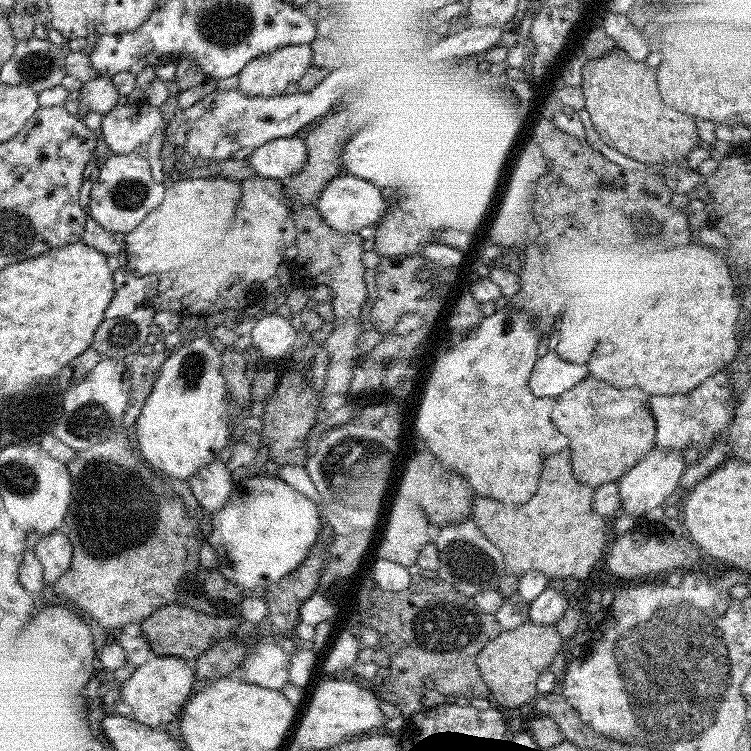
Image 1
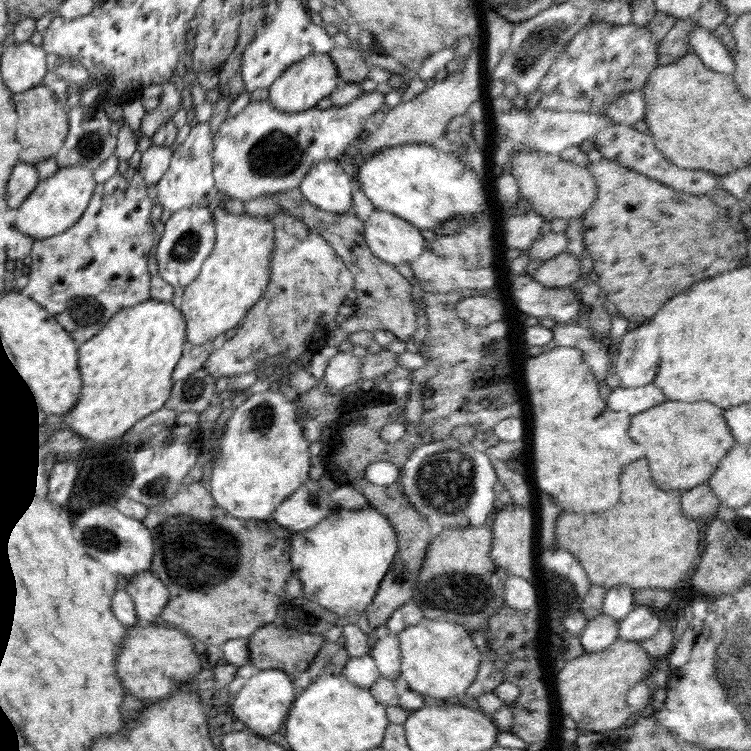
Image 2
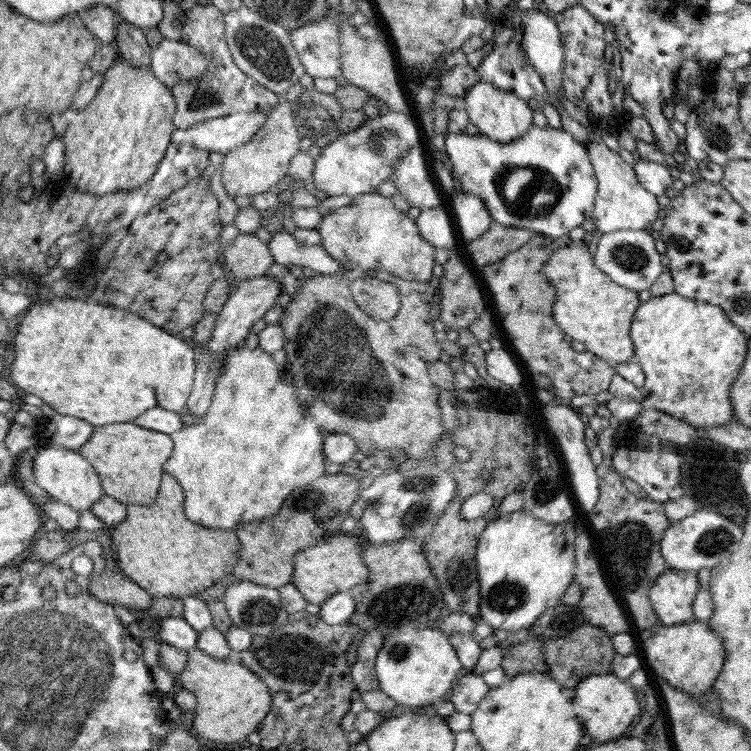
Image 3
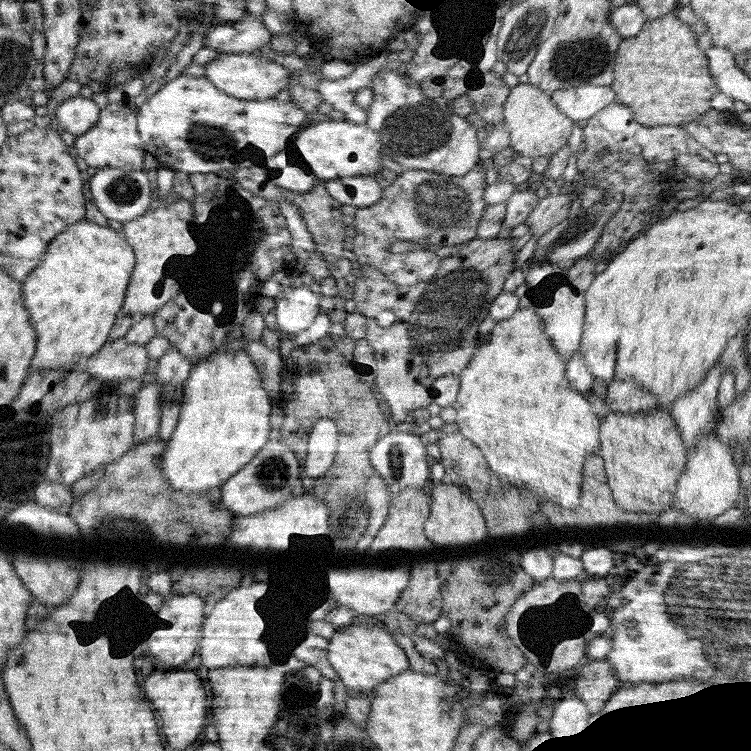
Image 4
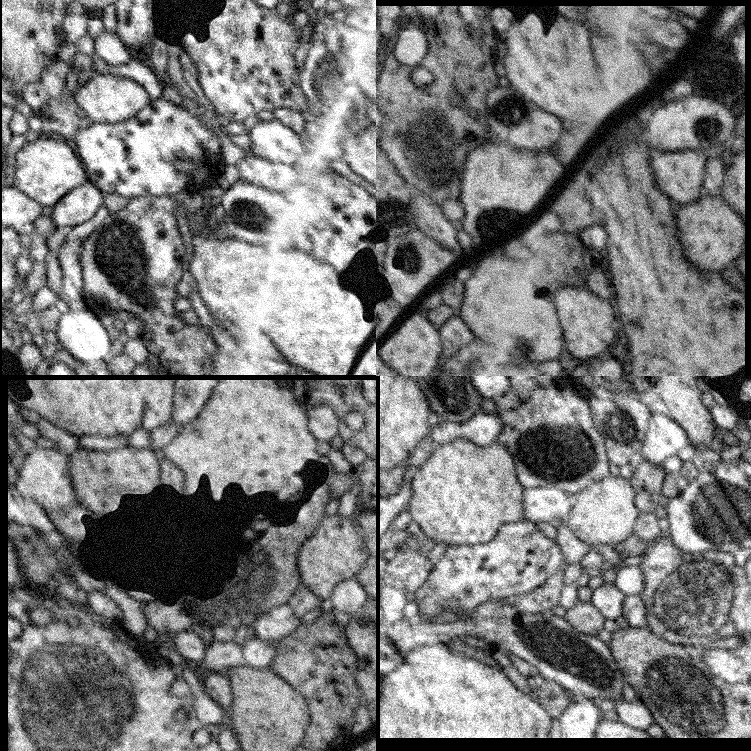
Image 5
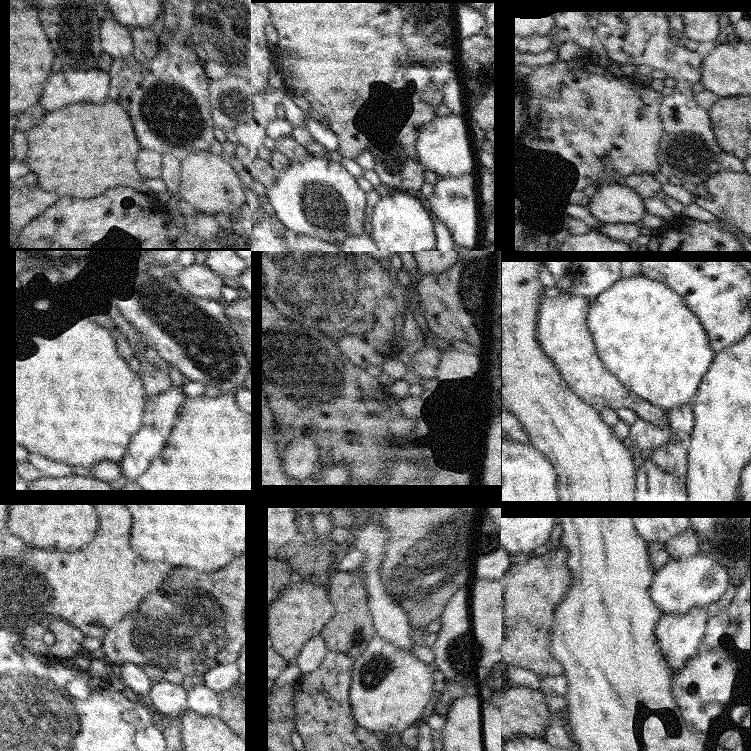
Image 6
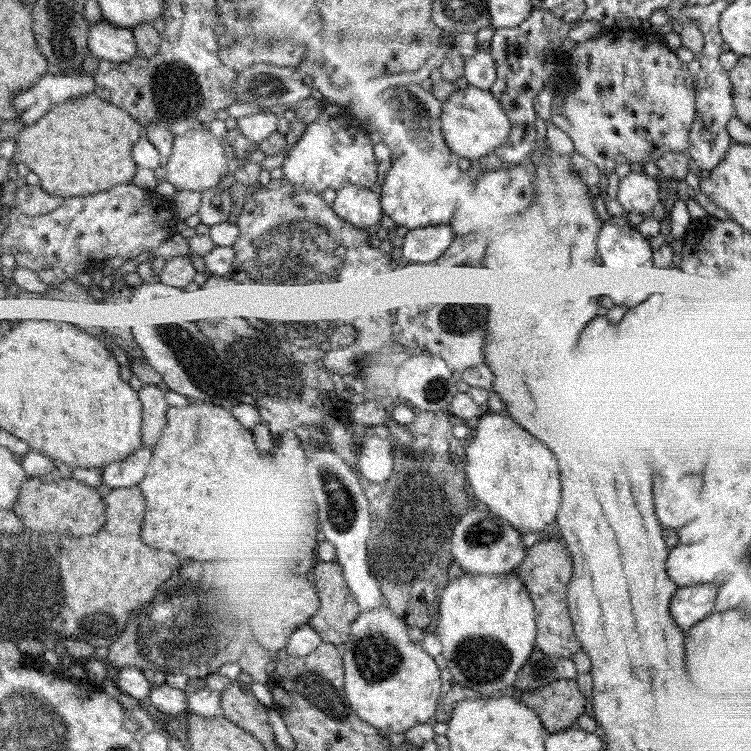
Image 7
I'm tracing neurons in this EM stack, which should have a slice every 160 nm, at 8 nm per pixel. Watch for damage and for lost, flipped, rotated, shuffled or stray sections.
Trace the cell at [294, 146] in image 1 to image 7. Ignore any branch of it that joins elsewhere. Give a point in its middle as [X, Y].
[425, 245]

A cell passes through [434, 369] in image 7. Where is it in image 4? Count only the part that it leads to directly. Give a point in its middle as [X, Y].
[295, 314]

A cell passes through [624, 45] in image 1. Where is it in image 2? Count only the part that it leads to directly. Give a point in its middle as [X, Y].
[713, 54]

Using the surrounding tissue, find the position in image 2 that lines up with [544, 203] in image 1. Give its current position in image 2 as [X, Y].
[597, 246]

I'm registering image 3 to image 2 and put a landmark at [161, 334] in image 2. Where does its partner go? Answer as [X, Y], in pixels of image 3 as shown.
[659, 337]

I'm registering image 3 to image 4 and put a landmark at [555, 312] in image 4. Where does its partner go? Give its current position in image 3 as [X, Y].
[217, 359]

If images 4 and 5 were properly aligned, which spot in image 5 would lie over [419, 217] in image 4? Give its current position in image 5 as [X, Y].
[717, 608]

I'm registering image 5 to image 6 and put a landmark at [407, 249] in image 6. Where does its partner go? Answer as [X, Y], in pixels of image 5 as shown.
[58, 189]

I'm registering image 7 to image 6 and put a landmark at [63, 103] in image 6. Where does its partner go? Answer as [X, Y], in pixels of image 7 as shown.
[53, 108]

